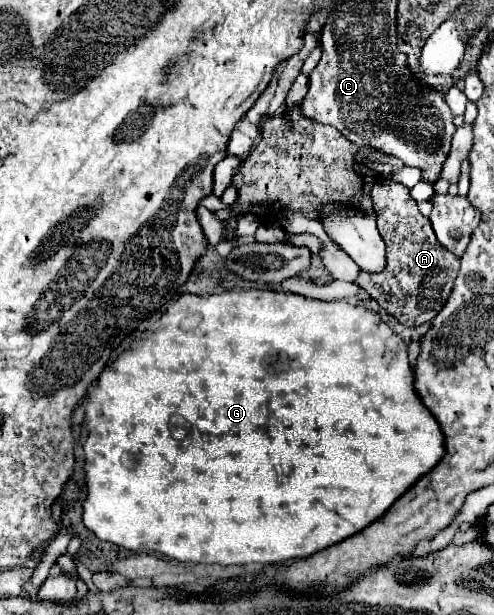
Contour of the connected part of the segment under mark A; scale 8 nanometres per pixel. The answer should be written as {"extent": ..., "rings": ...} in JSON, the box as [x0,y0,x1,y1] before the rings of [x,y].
{"extent":[355,178,459,326],"rings":[[[389,178],[379,180],[371,190],[371,200],[377,228],[385,242],[387,264],[381,274],[369,274],[361,270],[355,284],[367,290],[369,296],[375,298],[377,304],[401,324],[421,326],[431,322],[451,294],[459,272],[459,258],[439,244],[429,218],[423,218],[417,202],[409,196],[409,188],[403,184],[397,184]]]}

